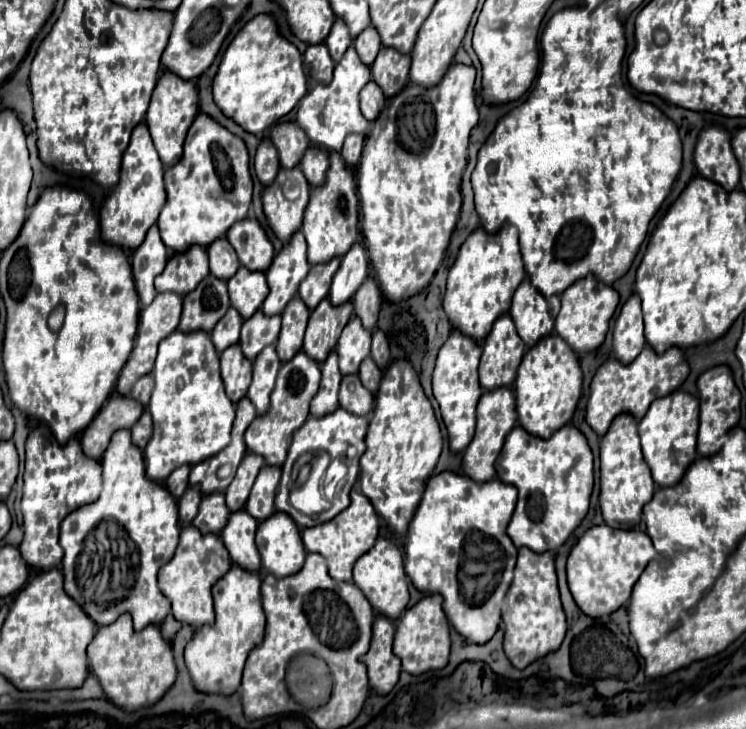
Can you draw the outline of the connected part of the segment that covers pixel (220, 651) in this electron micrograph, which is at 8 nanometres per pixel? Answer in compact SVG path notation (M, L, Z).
M233 565L215 585L215 625L203 625L195 631L193 639L185 647L185 663L193 685L203 693L223 693L231 695L241 685L241 673L249 651L261 643L265 631L265 613L261 607L261 575L257 571L247 571Z

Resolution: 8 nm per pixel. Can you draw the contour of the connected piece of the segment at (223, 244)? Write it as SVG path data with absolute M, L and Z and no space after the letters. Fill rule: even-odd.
M225 237L215 239L215 243L211 243L211 247L207 247L207 255L209 255L211 273L215 277L219 277L219 279L227 281L239 269L237 253L235 253L235 249L231 247L231 243Z

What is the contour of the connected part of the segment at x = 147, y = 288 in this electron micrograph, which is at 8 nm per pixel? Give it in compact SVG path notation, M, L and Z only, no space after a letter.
M151 227L151 231L147 231L147 239L131 255L131 267L141 305L151 303L151 299L157 295L153 279L163 271L165 263L167 263L167 247L159 239L159 229Z

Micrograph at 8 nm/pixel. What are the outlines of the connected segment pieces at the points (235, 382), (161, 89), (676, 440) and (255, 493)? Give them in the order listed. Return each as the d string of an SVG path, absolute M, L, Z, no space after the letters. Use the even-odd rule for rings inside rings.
M237 343L221 353L221 377L227 397L233 403L237 403L247 393L247 387L251 383L251 365L253 363L243 355Z
M163 71L163 75L159 77L147 115L145 115L145 123L151 131L151 139L155 143L155 149L163 161L163 165L173 165L179 161L181 153L183 153L183 141L187 135L187 129L191 127L195 115L199 113L199 97L197 97L197 87L193 81L185 81L179 75L171 73L171 71Z
M673 391L671 395L665 395L661 399L655 399L655 403L651 403L649 411L639 421L639 437L641 437L645 463L649 465L653 481L657 485L669 487L679 483L685 469L697 457L695 441L697 441L698 428L699 401L691 393Z
M265 465L263 471L259 471L259 479L255 479L255 487L251 489L251 495L247 499L245 509L257 519L263 521L269 515L275 513L273 497L281 481L281 467Z

